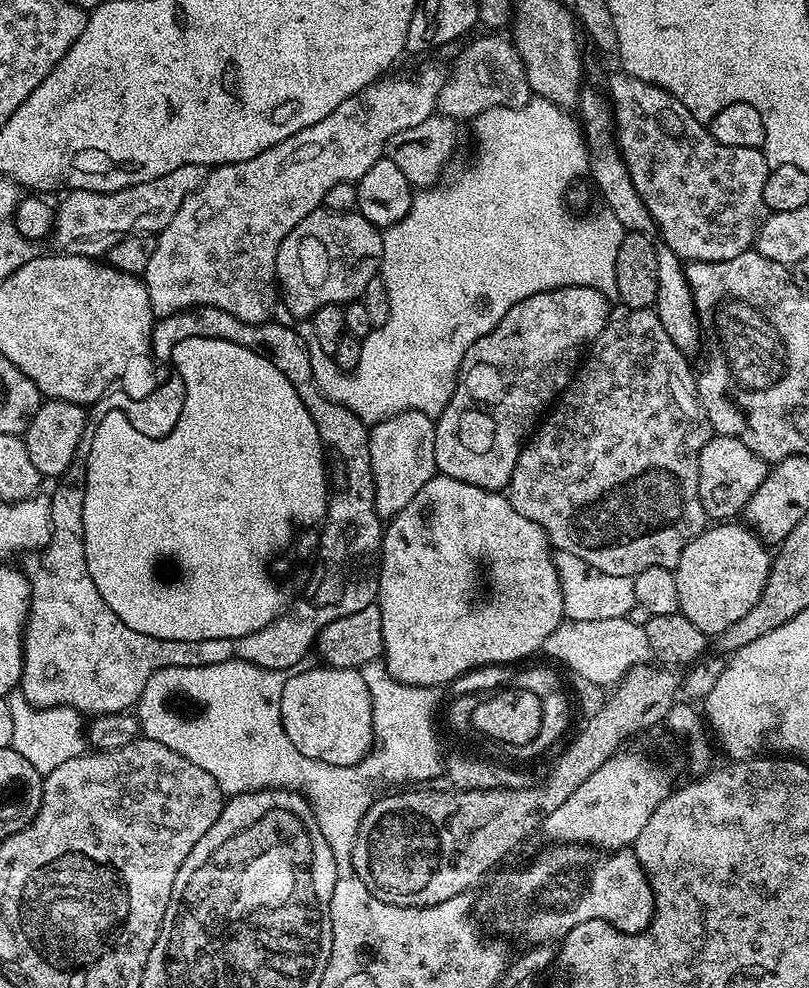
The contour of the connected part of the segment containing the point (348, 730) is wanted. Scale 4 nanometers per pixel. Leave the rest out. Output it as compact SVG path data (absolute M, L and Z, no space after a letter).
M319 667L308 668L305 672L293 671L285 679L280 711L282 726L290 742L294 742L294 746L298 746L298 750L302 750L306 758L314 758L318 762L334 766L355 766L372 750L372 689L369 681L364 681L363 671L355 668Z

